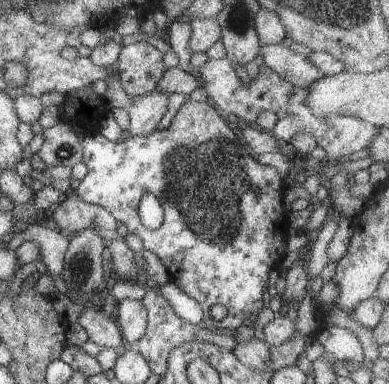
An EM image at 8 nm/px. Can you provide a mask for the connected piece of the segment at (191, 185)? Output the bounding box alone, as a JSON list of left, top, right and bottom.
[74,98,290,333]

